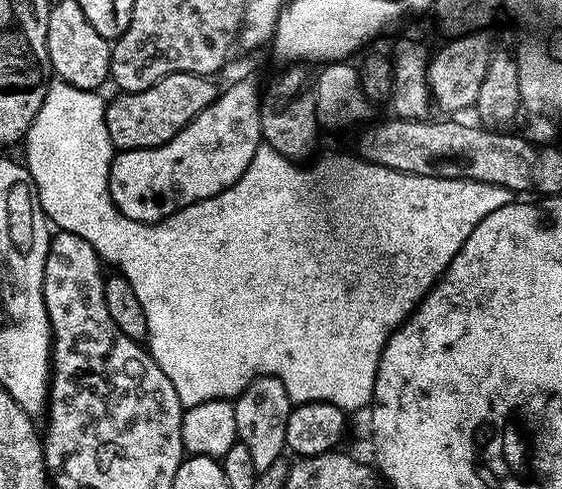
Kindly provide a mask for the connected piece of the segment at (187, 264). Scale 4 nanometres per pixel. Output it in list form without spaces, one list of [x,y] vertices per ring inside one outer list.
[[[53,80],[48,86],[46,99],[42,99],[42,107],[34,123],[23,138],[23,160],[32,182],[36,185],[36,193],[40,197],[39,206],[43,209],[45,218],[49,222],[52,220],[57,230],[82,235],[82,239],[86,239],[86,243],[90,243],[90,247],[94,247],[94,251],[99,253],[101,262],[108,264],[109,261],[110,264],[117,265],[120,268],[117,269],[119,276],[126,278],[130,287],[134,287],[134,295],[138,295],[139,301],[142,302],[142,311],[146,311],[146,348],[158,363],[158,367],[162,367],[166,379],[174,383],[174,391],[178,391],[178,399],[184,407],[203,401],[235,399],[242,391],[246,391],[246,387],[254,378],[277,377],[282,387],[286,387],[286,395],[293,405],[330,403],[345,411],[367,410],[372,404],[380,356],[390,335],[398,326],[403,325],[404,320],[416,310],[420,300],[448,270],[448,265],[454,255],[458,255],[462,243],[466,243],[470,231],[474,231],[474,227],[482,223],[482,219],[486,219],[490,211],[498,211],[498,207],[511,205],[514,200],[509,189],[494,183],[475,181],[469,177],[427,177],[399,173],[381,165],[374,165],[356,155],[339,157],[338,154],[332,153],[329,157],[317,156],[305,167],[274,151],[274,147],[261,143],[258,151],[254,151],[254,159],[250,159],[250,167],[246,167],[242,179],[238,179],[238,183],[234,183],[226,191],[210,199],[202,199],[190,207],[182,207],[174,215],[161,221],[135,221],[118,211],[108,193],[108,176],[114,146],[104,122],[106,101],[105,98],[100,98],[100,95],[94,89],[79,89],[65,81]]]

